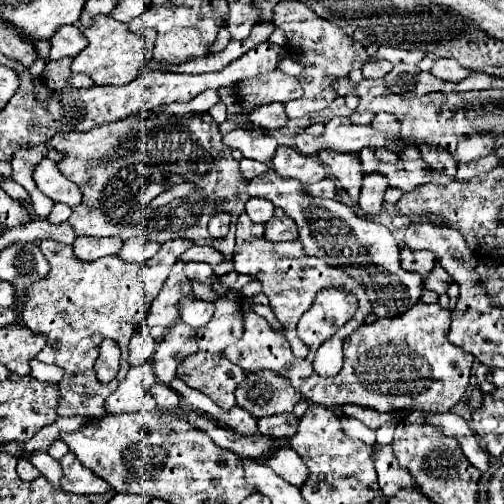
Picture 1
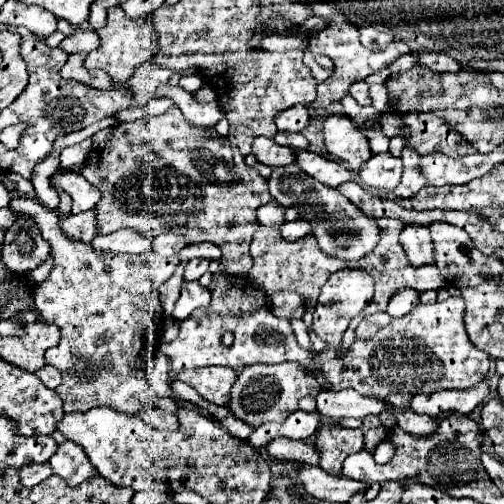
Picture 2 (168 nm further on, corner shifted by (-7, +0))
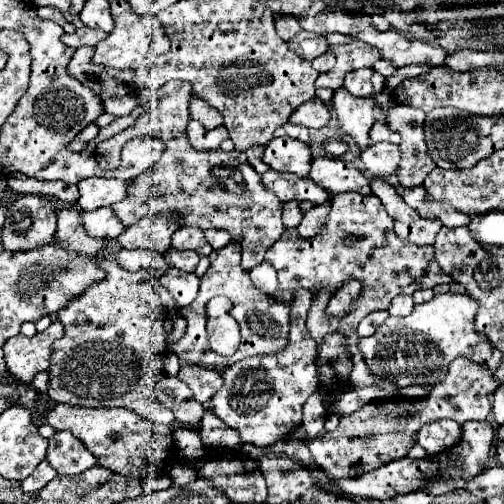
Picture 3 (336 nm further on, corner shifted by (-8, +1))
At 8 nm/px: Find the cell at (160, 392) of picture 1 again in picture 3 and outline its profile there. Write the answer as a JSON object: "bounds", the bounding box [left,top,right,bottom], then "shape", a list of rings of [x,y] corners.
{"bounds":[48,240,174,424],"shape":[[[110,240],[108,246],[96,254],[100,268],[106,270],[108,276],[92,284],[82,296],[56,314],[66,334],[52,344],[48,396],[54,402],[88,408],[122,406],[150,422],[172,424],[174,414],[164,408],[154,394],[154,386],[166,376],[166,332],[162,326],[166,310],[160,304],[158,286],[150,272],[122,270],[114,258],[122,246],[112,244],[118,242]]]}

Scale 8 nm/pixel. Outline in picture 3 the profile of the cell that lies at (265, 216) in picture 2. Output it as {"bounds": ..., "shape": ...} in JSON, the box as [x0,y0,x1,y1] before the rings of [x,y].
{"bounds":[282,200,302,228],"shape":[[[290,200],[284,204],[284,212],[282,212],[282,222],[286,228],[296,228],[302,220],[302,212],[300,212],[300,204],[296,200]]]}

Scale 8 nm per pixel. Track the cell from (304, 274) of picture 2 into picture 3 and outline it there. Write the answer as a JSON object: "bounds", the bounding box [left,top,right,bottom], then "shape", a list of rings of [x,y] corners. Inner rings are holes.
{"bounds":[266,192,452,386],"shape":[[[356,192],[336,194],[332,200],[332,210],[328,214],[328,224],[320,230],[318,238],[312,238],[312,240],[298,238],[296,230],[286,230],[284,234],[290,234],[290,236],[280,238],[280,242],[270,246],[266,252],[266,262],[270,262],[278,272],[280,290],[290,290],[290,292],[300,290],[300,288],[312,290],[318,280],[330,280],[330,290],[314,296],[314,302],[308,312],[306,328],[318,344],[324,340],[324,336],[328,332],[344,332],[348,336],[350,348],[354,348],[354,368],[352,368],[350,384],[352,386],[378,384],[378,378],[368,370],[368,366],[362,358],[362,352],[356,350],[358,348],[356,340],[360,340],[356,328],[358,328],[360,320],[374,310],[386,310],[390,300],[398,294],[414,294],[416,290],[422,290],[422,288],[449,284],[452,281],[451,276],[445,274],[436,264],[432,246],[416,246],[416,244],[396,238],[394,220],[388,215],[380,200],[372,193],[367,196],[356,194]],[[348,234],[362,234],[360,240],[356,242],[356,246],[348,246],[344,242],[344,238]],[[352,278],[358,278],[358,282],[364,286],[362,300],[356,304],[356,314],[348,314],[348,316],[344,316],[344,320],[328,318],[326,306],[328,306],[330,294],[340,290],[340,286],[344,286],[344,282],[350,282]]]}

